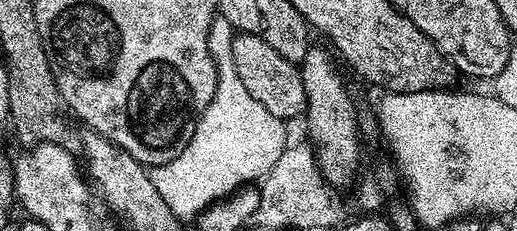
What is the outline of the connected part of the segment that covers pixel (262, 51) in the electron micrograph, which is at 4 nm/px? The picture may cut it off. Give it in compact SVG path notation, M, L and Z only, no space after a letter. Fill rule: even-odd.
M236 34L231 40L231 48L233 49L233 65L237 65L237 75L241 77L245 89L249 89L250 95L260 105L265 105L265 109L269 109L273 117L292 121L291 119L297 118L298 115L300 118L306 112L307 94L296 64L281 57L281 53L277 53L273 45L261 41L261 37Z

